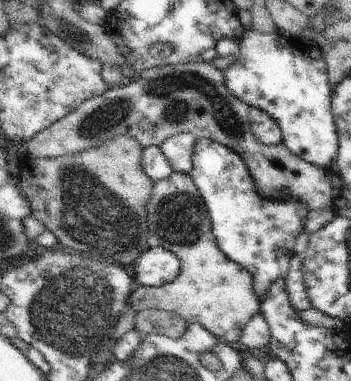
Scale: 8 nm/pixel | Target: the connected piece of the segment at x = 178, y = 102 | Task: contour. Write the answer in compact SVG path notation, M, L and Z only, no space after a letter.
M212 60L170 64L146 70L134 79L109 87L98 97L87 99L76 111L71 111L28 143L19 144L18 151L31 159L54 158L82 153L116 135L130 135L147 148L161 146L176 134L192 134L196 139L212 139L238 151L264 199L276 201L282 199L284 191L290 191L288 195L304 203L308 212L333 207L333 187L327 170L300 159L282 142L264 145L250 127L250 108L248 103L230 93L224 70L214 67Z

